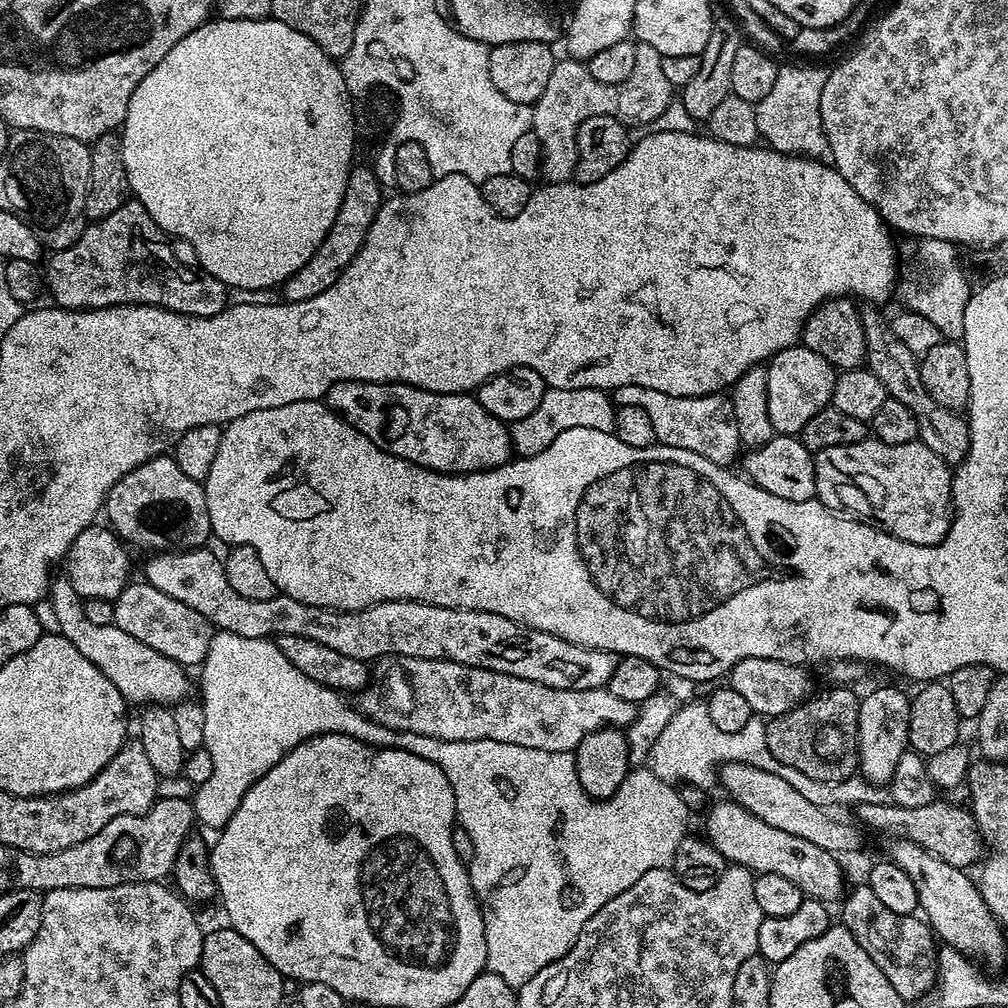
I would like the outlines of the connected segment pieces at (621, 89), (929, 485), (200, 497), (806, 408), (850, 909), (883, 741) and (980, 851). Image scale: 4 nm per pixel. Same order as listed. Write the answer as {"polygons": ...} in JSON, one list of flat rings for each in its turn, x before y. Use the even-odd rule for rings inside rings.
{"polygons":[[[636,44,638,54,634,61,634,71,626,82,603,85,600,92,576,92,577,61,571,58,557,59,546,90,537,98,532,109,532,131,536,133,542,146,542,166,540,175,549,184,566,184,576,174,576,128,586,118,612,116,625,126,632,124,652,124,668,107,674,104,674,89,662,70,662,56,654,46]],[[869,438,858,442,854,446,830,446,830,450,822,450,815,453,816,461,816,495,815,499,834,512,841,513,851,519,860,521,861,524,877,525,881,532,886,532,890,536,897,536,899,540,906,542,914,542,922,546,930,546,942,542,948,537,948,531,952,525,952,477,953,469,942,458,938,458,938,454,934,454,934,450,930,450,930,446,921,444,919,439,906,442,905,445,887,445,886,442,877,438]],[[172,454,150,458,142,462,142,466,130,470,130,474,126,474,118,482,114,482,104,500,103,511,106,516,108,512,107,523,121,540,129,545,137,544,140,548,152,548,148,550,153,553,189,552,195,548,205,547,209,543,207,540,213,539,204,485,201,481,188,477,179,468,175,455]],[[803,346,784,348,776,353,767,365,768,393,766,406,770,410,773,433,782,436,796,436,818,410,832,403,832,391,836,381,837,369,833,368,822,354]],[[860,882,860,885,856,889,849,891,847,895,843,897,842,905,844,909,841,910,839,919,842,921,845,928,850,930,850,934,854,934,854,938,862,947,870,954,870,958,874,958,874,962,878,966,878,970,882,970,882,974,886,974,886,982,890,982,890,986,894,986,894,990,898,990,898,994,906,1002,912,1002,912,1000,923,1001,927,997,928,993,932,991,936,986,936,954,938,951,938,940,934,935,931,928,928,926,928,921,921,918,919,915,913,914,907,916,906,914,894,914,894,910,887,908,882,901,874,895,874,890,870,890,870,886,867,882]],[[876,688,868,697,863,697,860,700,860,717,858,718,858,726,860,727,860,762,858,768,862,775,874,784,887,785,894,774,894,768,898,766,898,760,902,758,904,752,909,751,909,703,909,693,899,692,896,688]],[[937,798,931,800,926,806,898,806,891,802,866,802,865,804,855,805,855,819,861,825,866,824,874,828,887,838,897,840,909,840,918,846,922,846,924,851,942,858,942,862,950,862,950,866,958,866,965,870,979,865,986,856,986,845,982,834,971,811,960,804,951,804,948,800],[864,823,864,824,863,824]]]}

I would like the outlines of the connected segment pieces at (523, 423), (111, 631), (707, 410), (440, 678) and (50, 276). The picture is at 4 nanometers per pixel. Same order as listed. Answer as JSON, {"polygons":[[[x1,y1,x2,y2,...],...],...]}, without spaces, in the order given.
{"polygons":[[[548,388,542,394,542,402,534,414,515,421,511,425,512,451,517,457,527,458,546,450,562,430,574,430,574,426,586,426,586,430,602,430,614,433,617,405,603,388]],[[67,575,58,576,49,583,46,599,56,611,59,635,74,642,78,651,90,658,90,662,94,662,94,666,98,666,106,678,110,678,129,705,175,706,189,695,185,665,158,654,158,650,146,646,146,642,138,642,138,638,130,638,126,630,114,623,110,626,94,626,94,622,86,619,84,600,72,589]],[[631,384,615,389,614,400,619,406,640,406,646,410,650,414,656,439,661,444,702,454,702,458,725,466,732,466,736,455,737,460,741,455,738,422,734,418,732,402,727,395,671,396,662,394,662,390,650,390,650,386]],[[397,655,375,661,370,682,358,693,358,707,362,714,382,726,422,734,426,738,454,742,493,740,510,742,514,746,530,746,530,750,570,753,575,753,578,742,582,742,586,734,594,734,594,730,606,727,627,729,636,720,637,709,637,705,610,694,607,687,558,690,554,686,542,686,542,682,530,682,526,678,514,678,510,674,466,666,453,660,423,660]],[[130,198,118,206,114,214,91,221,69,248,53,251,49,255,52,257,48,260,48,268,46,264,47,295,56,299,53,300,55,307,73,308,75,312,88,312,91,308,109,308,119,304,149,304,187,316,213,316,227,308,229,289,210,273,197,270,191,263,183,264,167,242,166,233,156,225,154,218,150,218,150,214,135,198]]]}

